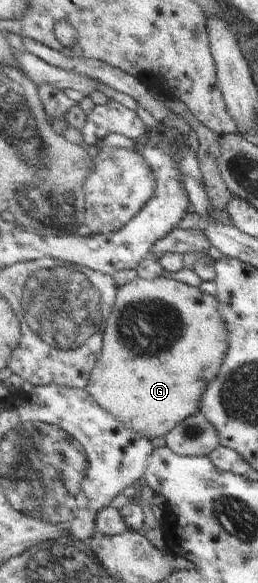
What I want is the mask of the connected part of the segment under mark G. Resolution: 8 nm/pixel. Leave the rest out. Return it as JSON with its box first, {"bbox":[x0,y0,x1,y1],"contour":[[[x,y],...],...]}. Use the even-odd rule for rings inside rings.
{"bbox":[87,276,228,440],"contour":[[[158,276],[152,280],[136,278],[132,283],[119,288],[115,307],[107,318],[103,341],[103,354],[91,375],[91,382],[87,390],[96,399],[97,403],[107,408],[112,415],[116,415],[116,419],[120,419],[122,423],[128,423],[128,427],[134,427],[136,431],[140,431],[140,435],[146,435],[151,440],[162,437],[162,435],[168,435],[168,432],[172,431],[178,423],[182,423],[184,419],[202,412],[204,392],[212,381],[218,377],[218,374],[222,373],[224,360],[228,355],[228,325],[224,315],[220,313],[220,303],[217,296],[208,295],[199,287],[190,286],[166,276]]]}

